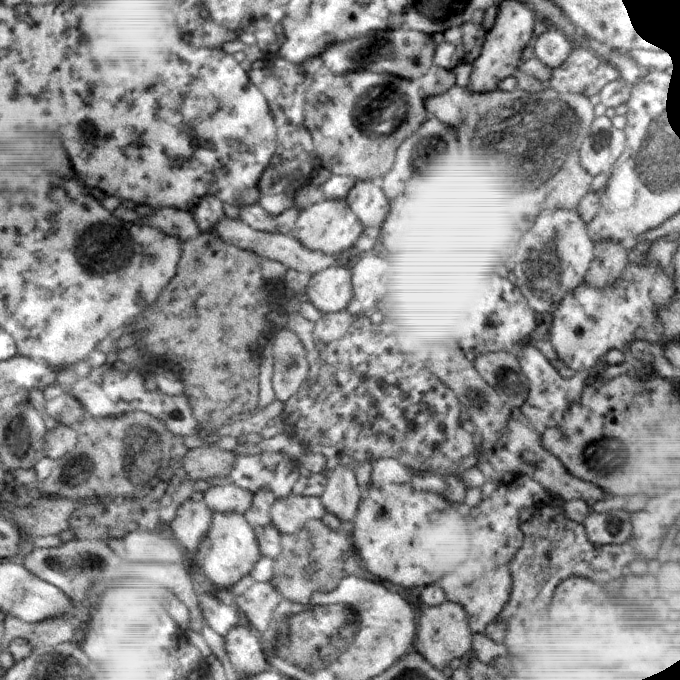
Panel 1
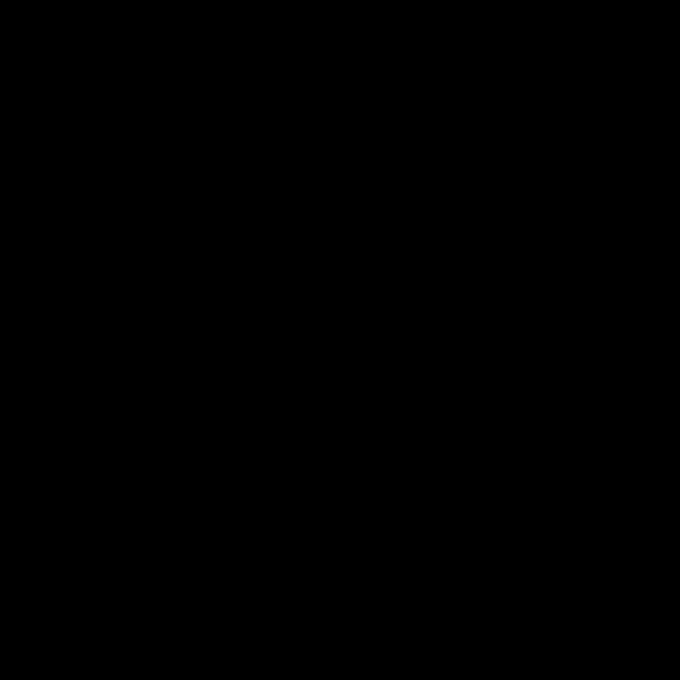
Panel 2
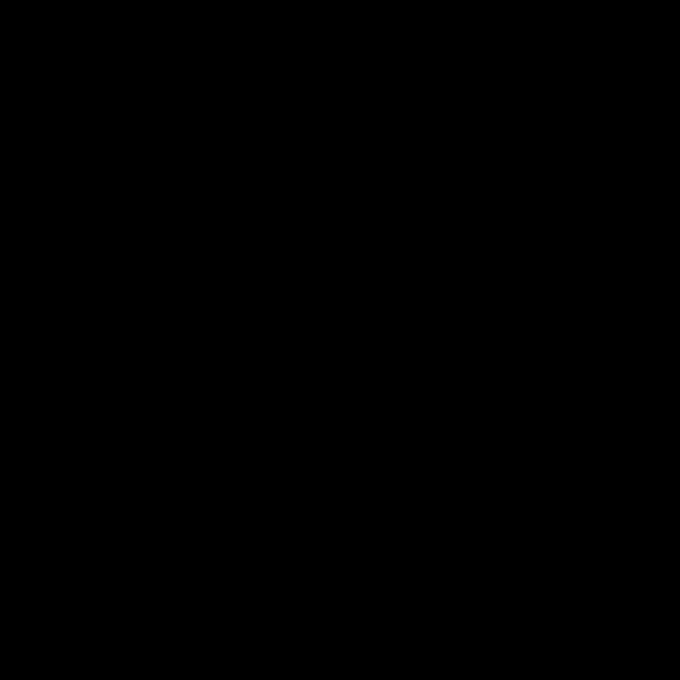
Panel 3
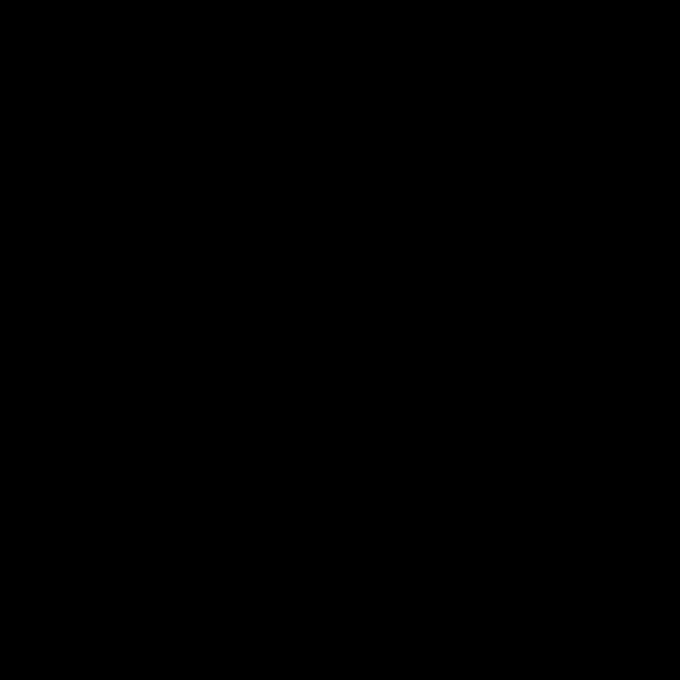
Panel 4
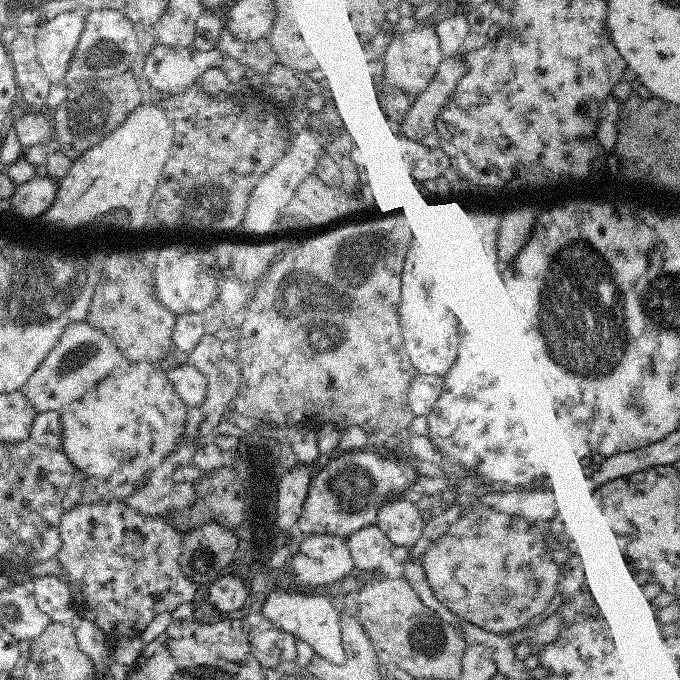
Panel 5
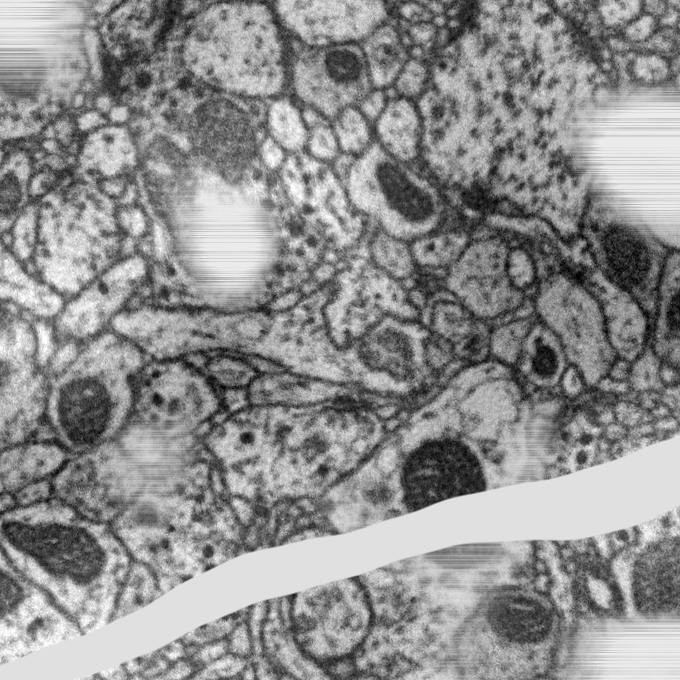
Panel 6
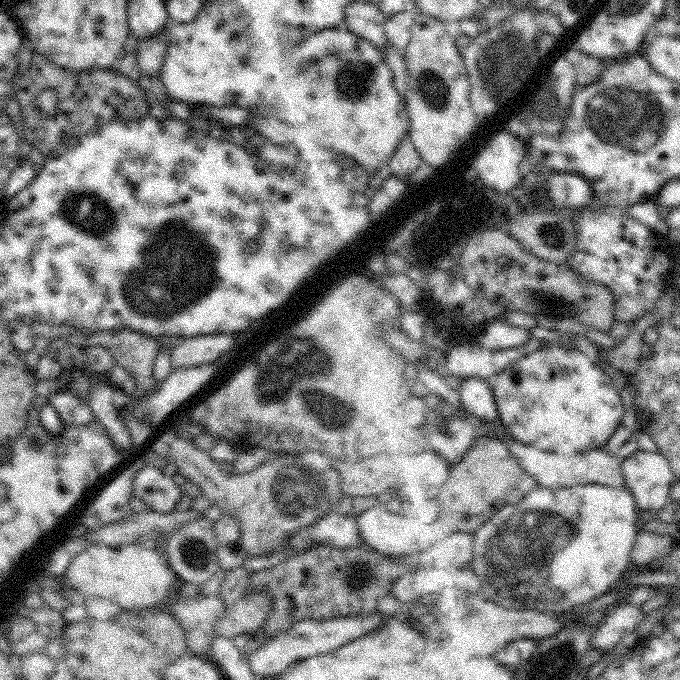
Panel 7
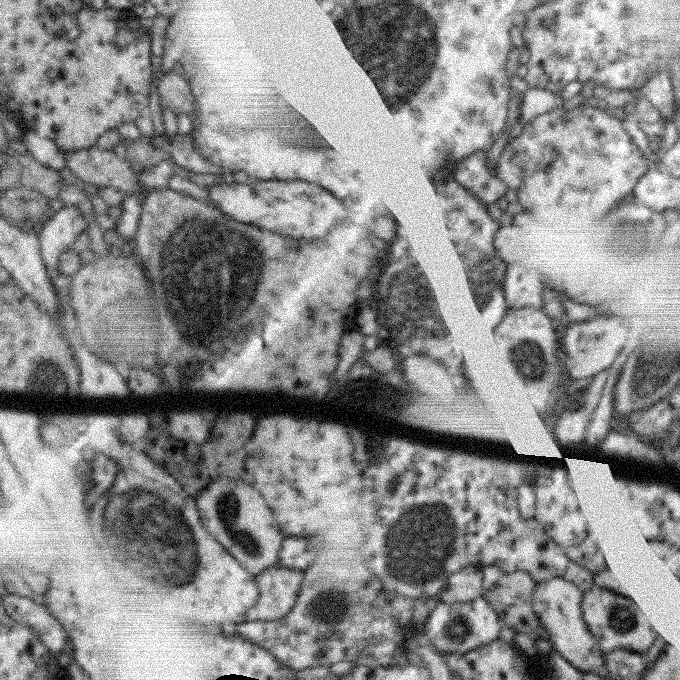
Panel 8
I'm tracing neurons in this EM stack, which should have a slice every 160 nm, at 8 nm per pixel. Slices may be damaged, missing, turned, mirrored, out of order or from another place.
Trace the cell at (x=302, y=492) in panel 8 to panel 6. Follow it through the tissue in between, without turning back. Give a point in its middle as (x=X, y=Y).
(x=232, y=45)

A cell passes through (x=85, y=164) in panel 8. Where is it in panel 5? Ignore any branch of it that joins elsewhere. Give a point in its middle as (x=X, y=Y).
(x=326, y=331)

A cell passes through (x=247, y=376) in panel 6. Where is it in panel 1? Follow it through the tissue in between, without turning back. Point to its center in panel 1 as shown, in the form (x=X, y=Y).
(x=329, y=290)

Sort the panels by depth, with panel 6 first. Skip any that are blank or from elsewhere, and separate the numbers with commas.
6, 1, 7, 5, 8

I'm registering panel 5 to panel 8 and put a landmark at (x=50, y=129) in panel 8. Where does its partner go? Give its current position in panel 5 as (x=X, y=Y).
(x=475, y=123)

